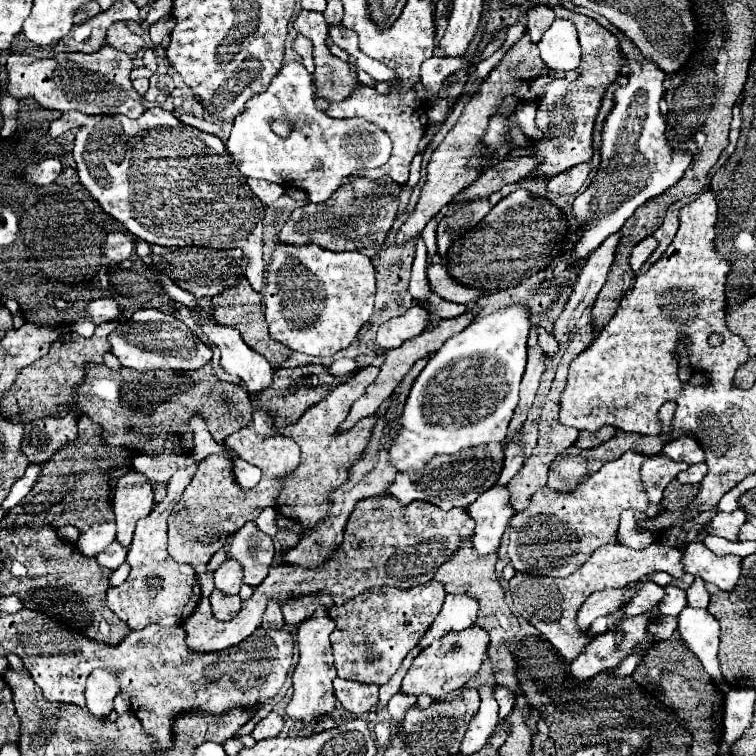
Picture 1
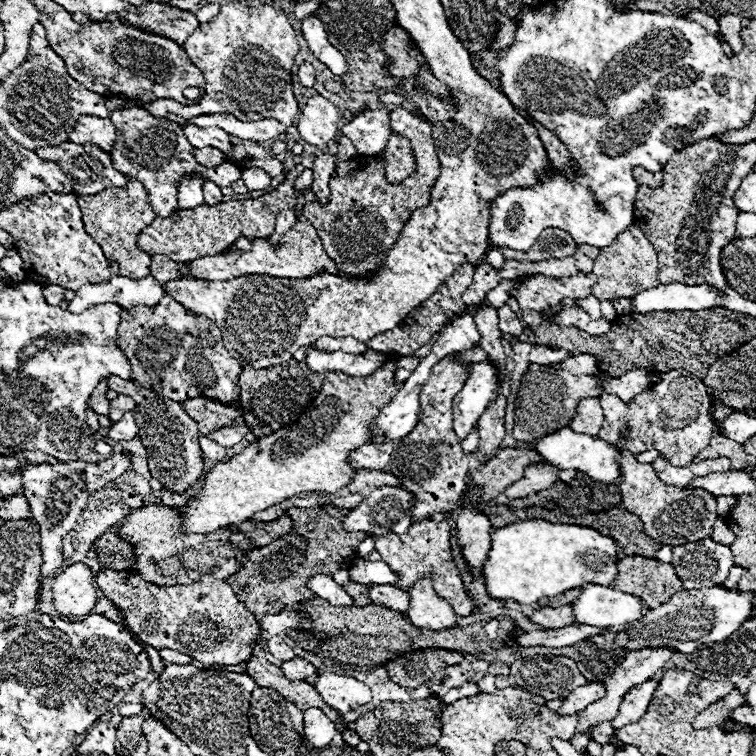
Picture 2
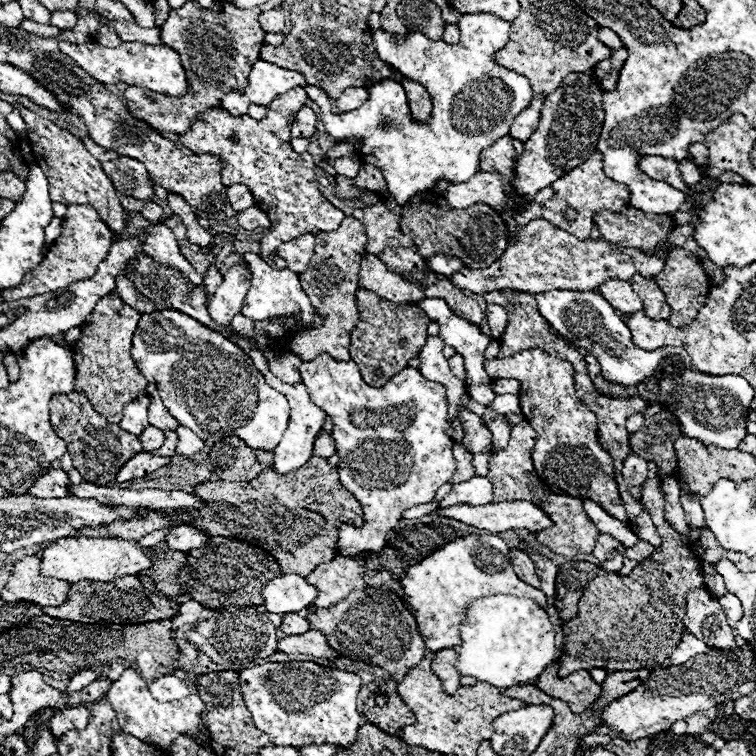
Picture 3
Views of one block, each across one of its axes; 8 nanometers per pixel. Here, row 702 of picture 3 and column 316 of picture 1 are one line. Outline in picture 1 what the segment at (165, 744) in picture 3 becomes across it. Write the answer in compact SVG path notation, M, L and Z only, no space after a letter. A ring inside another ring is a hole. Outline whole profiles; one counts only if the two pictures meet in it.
M300 62L286 64L266 92L248 100L244 112L236 116L226 144L232 158L240 162L238 168L244 176L306 190L314 204L328 200L358 170L384 166L392 154L390 136L376 124L364 118L336 120L316 110L312 76ZM274 118L292 124L288 138L282 140L270 130Z

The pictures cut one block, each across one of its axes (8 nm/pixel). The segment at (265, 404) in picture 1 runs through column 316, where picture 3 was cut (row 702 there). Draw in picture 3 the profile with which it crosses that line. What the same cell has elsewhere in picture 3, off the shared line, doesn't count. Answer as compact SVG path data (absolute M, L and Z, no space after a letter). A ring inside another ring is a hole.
M386 680L370 694L370 698L364 702L362 714L370 724L376 724L386 734L396 736L406 724L414 724L412 712L406 708L406 704L396 694L396 680Z

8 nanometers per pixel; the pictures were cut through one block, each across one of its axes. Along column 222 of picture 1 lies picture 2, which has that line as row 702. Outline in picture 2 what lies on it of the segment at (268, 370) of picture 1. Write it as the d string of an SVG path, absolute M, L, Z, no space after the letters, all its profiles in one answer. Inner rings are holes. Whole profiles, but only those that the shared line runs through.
M320 674L316 680L316 690L324 698L324 702L338 710L340 714L354 712L372 700L372 692L364 682L358 682L350 676L336 676L336 674Z

